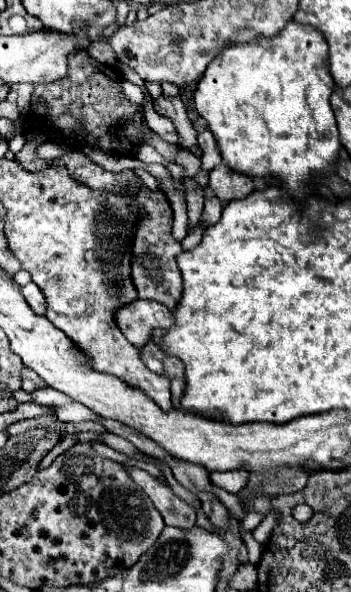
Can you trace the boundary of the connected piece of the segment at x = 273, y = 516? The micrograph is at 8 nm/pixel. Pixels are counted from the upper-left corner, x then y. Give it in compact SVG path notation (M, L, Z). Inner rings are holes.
M271 510L266 518L264 518L256 529L252 532L254 539L262 545L265 546L268 543L270 535L278 523L278 514L275 510Z

